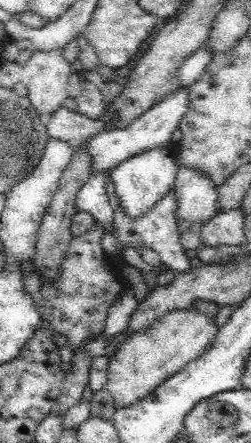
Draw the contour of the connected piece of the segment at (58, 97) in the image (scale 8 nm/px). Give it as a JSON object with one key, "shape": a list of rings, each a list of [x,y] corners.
{"shape":[[[63,47],[48,50],[33,49],[29,60],[22,65],[21,83],[28,90],[28,101],[41,118],[49,118],[58,108],[63,107],[64,102],[70,97],[68,76],[76,69],[77,67],[72,66],[66,59]]]}

